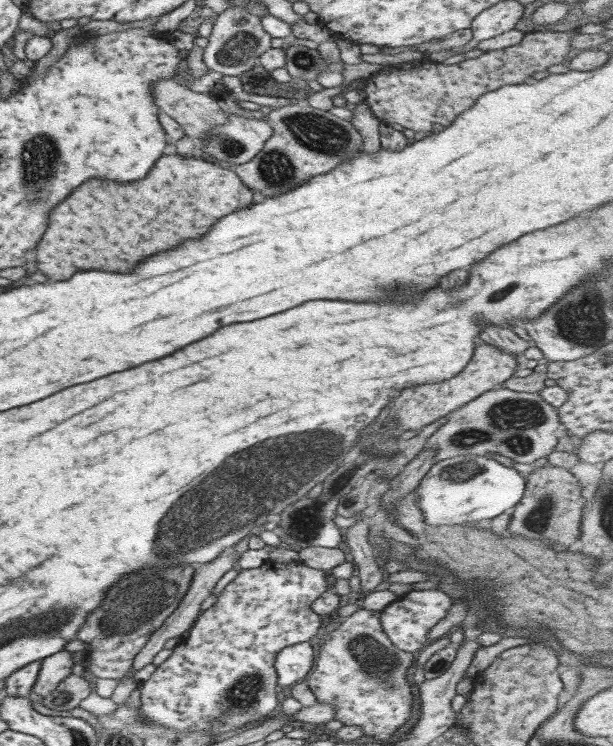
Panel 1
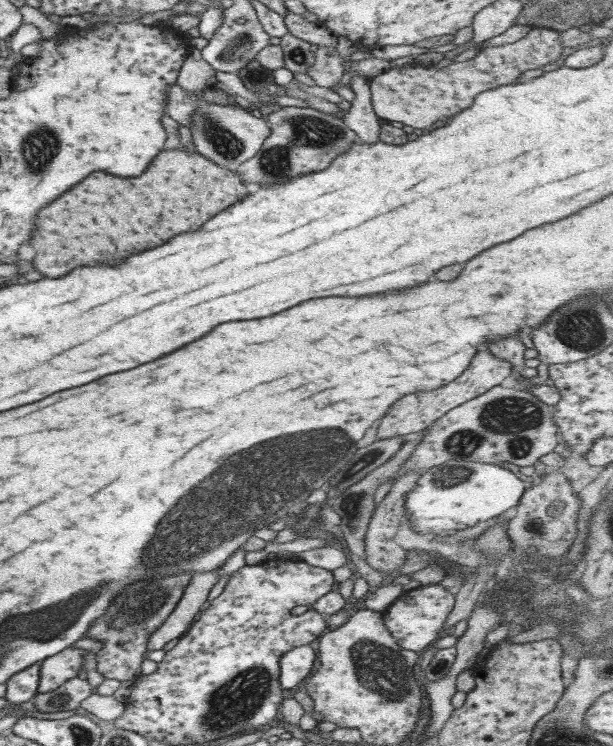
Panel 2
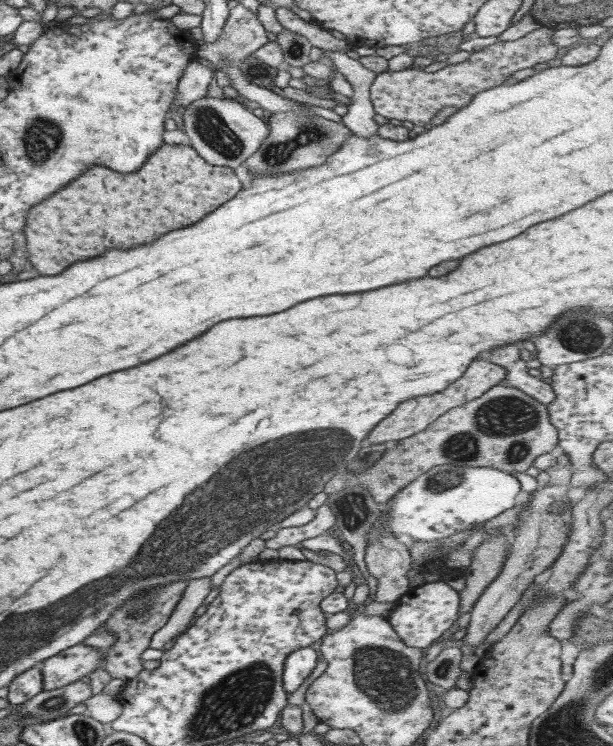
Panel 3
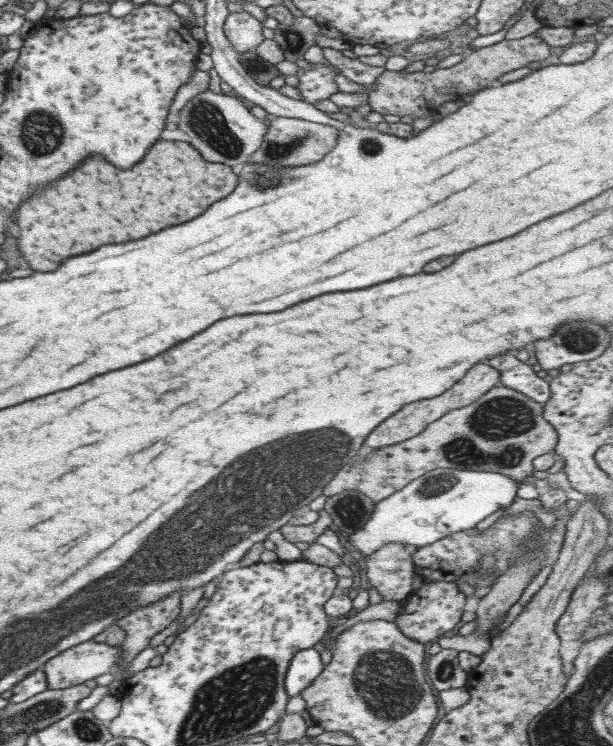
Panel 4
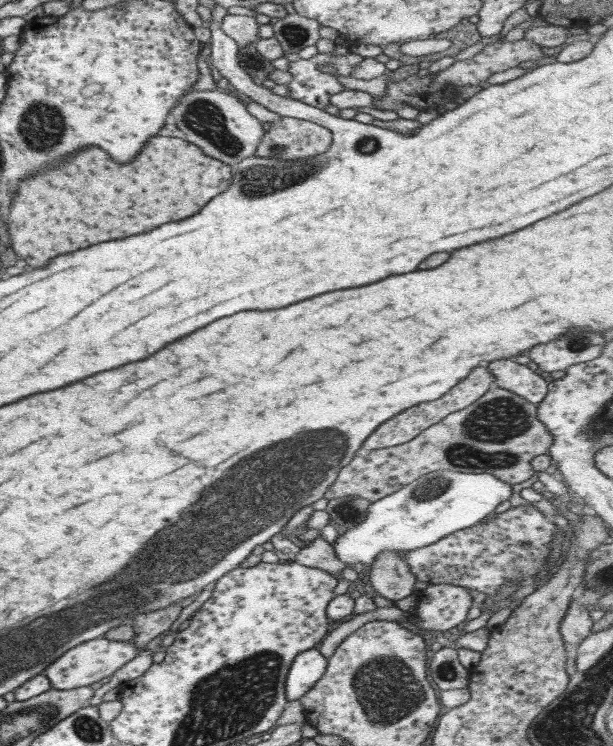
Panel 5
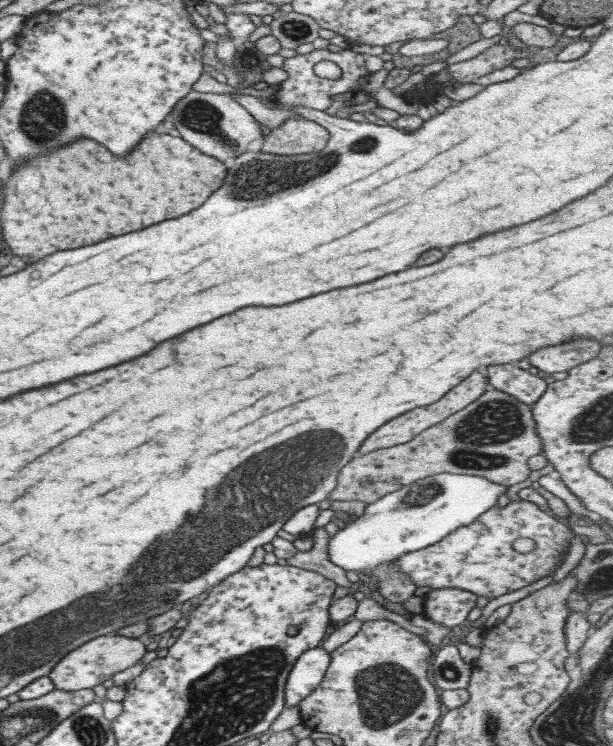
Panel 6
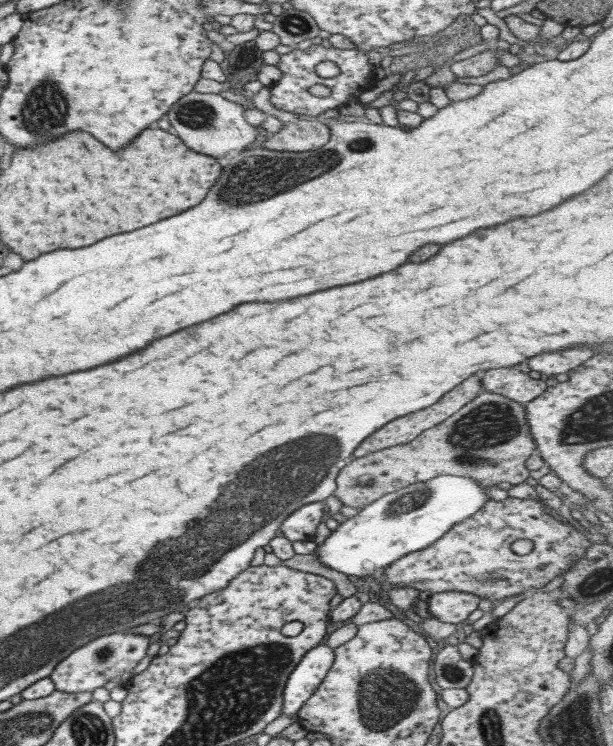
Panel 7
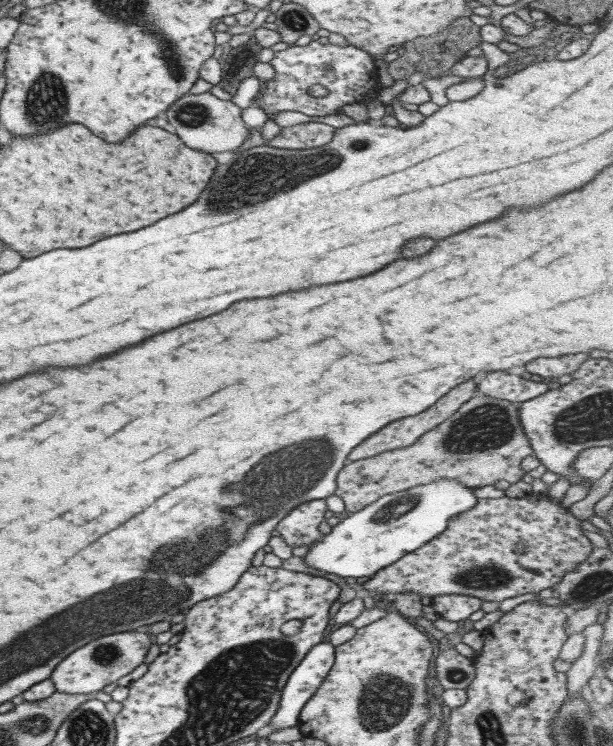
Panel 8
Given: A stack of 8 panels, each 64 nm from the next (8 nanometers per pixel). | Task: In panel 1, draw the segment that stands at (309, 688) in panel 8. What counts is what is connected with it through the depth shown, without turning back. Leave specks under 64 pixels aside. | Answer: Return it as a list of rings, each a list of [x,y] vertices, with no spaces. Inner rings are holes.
[[[307,642],[292,644],[280,650],[274,658],[276,683],[286,691],[309,672],[313,666],[313,647]]]

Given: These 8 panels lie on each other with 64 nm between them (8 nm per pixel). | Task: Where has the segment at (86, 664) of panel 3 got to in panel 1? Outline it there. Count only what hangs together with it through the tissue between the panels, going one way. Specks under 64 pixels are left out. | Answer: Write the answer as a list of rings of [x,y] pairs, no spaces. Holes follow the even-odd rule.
[[[61,650],[40,661],[39,672],[31,690],[31,696],[34,698],[49,694],[64,678],[71,675],[73,652]]]

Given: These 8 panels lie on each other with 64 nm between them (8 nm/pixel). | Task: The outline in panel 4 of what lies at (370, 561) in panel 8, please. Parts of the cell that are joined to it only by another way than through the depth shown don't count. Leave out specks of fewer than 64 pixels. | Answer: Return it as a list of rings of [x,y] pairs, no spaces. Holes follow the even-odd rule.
[[[439,468],[407,483],[396,493],[374,503],[367,522],[347,539],[345,549],[370,556],[387,543],[425,547],[457,532],[473,529],[477,522],[516,498],[515,481],[497,472]]]

